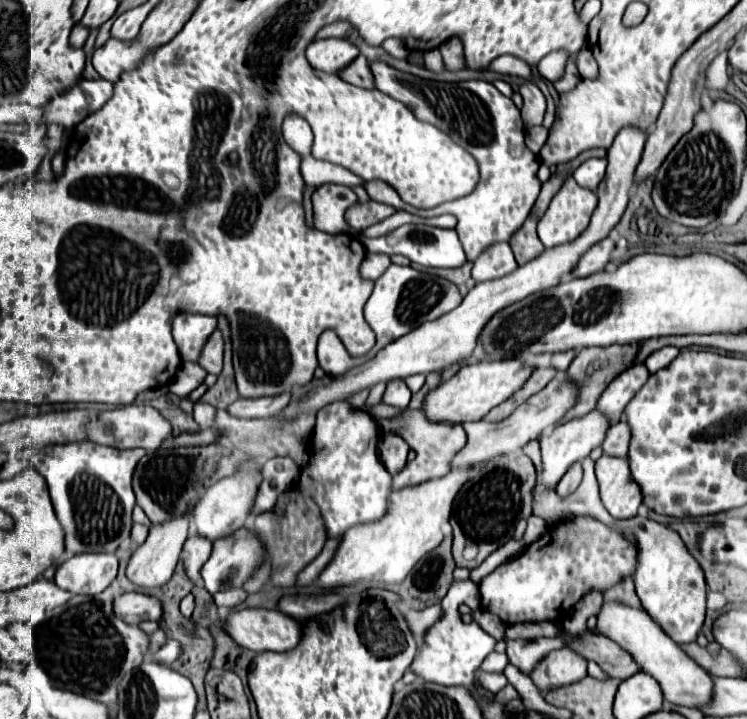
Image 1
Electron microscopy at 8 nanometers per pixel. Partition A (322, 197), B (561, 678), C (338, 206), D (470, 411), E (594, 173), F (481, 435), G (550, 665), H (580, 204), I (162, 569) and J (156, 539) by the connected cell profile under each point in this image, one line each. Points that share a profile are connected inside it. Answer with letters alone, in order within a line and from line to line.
A C
B G
D
E
F
H
I J

